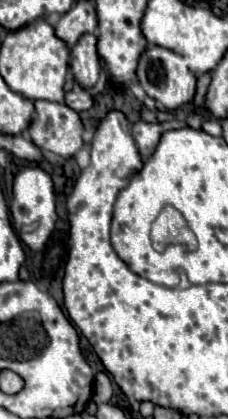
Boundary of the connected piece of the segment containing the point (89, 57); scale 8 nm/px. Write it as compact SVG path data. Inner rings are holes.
M84 34L70 50L70 72L82 88L90 90L98 80L100 68L102 62L96 52L96 36Z

